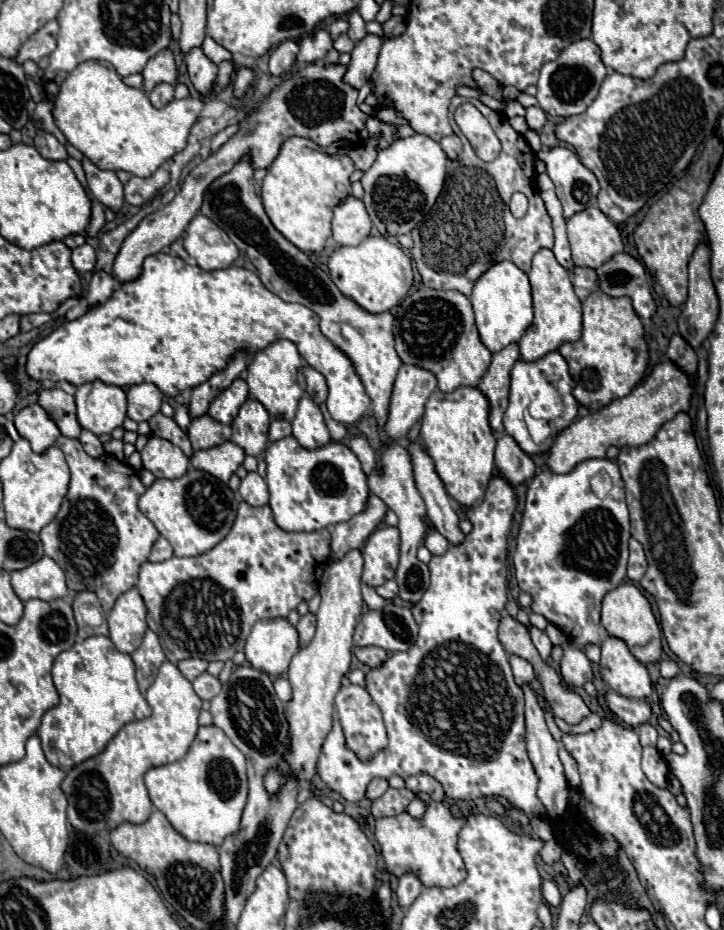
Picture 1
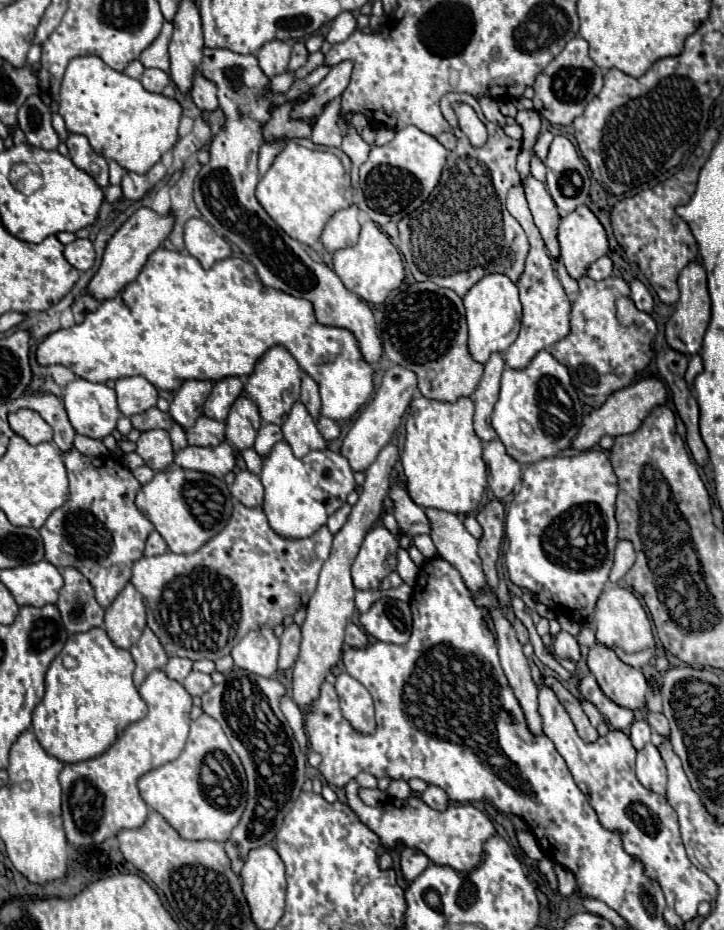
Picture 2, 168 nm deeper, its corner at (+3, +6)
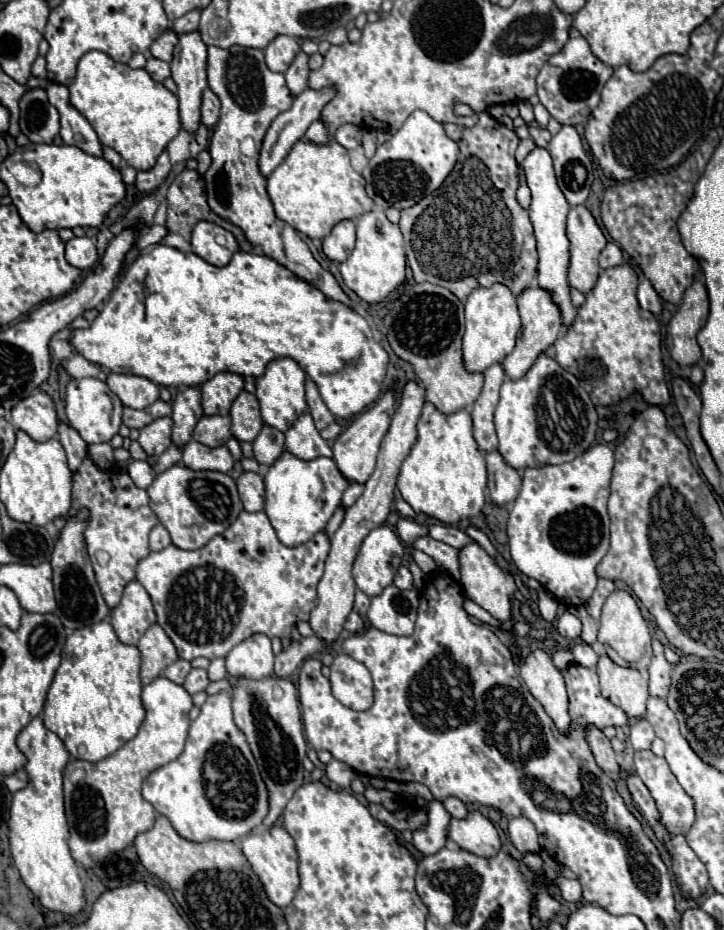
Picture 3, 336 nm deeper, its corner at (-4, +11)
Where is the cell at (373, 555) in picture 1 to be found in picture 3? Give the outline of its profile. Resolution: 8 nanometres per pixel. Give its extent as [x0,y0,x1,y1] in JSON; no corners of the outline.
[352,525,404,597]

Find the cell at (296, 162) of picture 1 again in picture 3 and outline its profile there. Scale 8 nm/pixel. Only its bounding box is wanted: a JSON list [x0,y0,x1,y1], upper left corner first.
[268,137,374,239]

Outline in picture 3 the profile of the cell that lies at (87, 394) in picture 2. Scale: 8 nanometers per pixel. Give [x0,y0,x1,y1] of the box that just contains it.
[66,377,122,443]

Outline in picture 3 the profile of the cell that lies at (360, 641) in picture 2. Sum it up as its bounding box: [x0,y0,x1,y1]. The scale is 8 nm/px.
[344,611,364,633]

